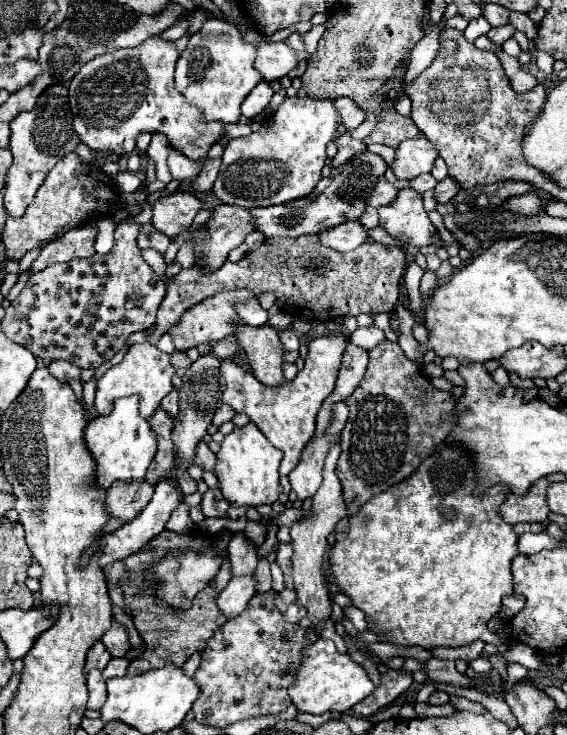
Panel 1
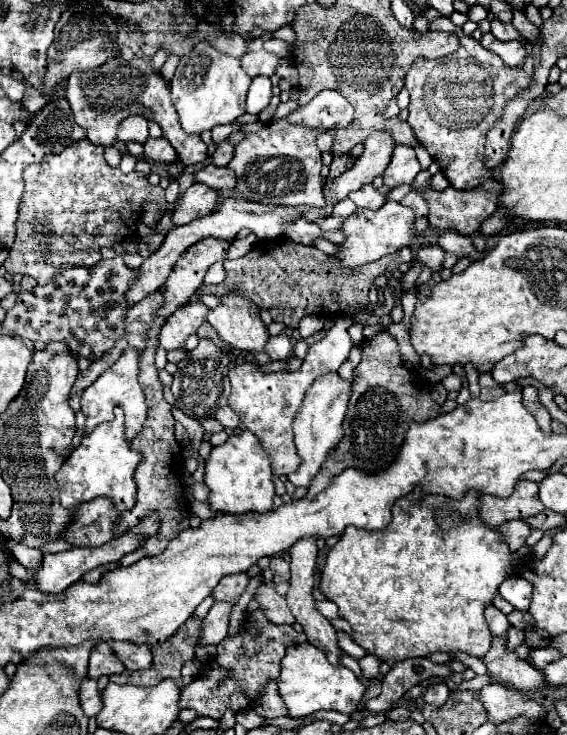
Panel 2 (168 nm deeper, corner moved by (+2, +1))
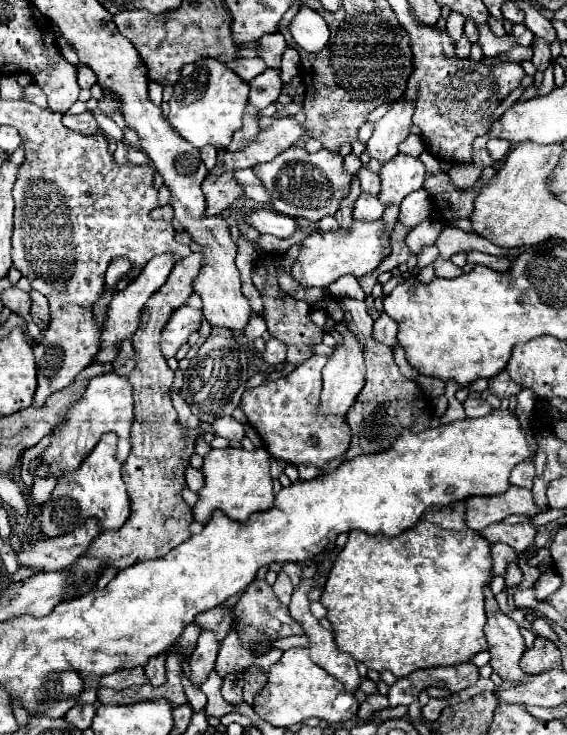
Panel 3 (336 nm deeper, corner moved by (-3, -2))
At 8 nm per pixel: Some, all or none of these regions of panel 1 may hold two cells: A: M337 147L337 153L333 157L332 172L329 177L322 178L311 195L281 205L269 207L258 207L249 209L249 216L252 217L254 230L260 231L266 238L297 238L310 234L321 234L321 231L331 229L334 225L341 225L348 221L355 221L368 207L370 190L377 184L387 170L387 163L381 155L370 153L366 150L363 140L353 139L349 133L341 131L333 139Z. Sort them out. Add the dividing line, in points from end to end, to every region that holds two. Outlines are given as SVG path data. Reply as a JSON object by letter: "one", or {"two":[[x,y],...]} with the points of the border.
{"A":{"two":[[365,150],[358,152],[333,168]]}}

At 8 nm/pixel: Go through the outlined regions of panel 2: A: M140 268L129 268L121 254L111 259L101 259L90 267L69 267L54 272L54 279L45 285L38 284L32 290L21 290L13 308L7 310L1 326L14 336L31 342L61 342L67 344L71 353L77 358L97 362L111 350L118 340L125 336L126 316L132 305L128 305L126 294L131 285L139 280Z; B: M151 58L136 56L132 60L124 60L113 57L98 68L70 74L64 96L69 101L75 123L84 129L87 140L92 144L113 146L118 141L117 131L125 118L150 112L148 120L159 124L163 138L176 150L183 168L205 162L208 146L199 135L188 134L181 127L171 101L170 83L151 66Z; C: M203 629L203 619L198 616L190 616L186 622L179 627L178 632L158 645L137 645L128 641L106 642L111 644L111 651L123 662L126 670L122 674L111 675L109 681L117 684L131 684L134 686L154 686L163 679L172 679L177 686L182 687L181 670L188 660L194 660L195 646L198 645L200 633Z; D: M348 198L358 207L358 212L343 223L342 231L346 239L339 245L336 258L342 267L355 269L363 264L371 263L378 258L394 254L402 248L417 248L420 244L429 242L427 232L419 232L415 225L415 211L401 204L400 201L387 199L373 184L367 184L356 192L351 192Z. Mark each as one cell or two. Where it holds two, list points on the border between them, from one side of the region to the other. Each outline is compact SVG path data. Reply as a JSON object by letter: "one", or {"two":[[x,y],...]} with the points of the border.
{"A":"one","B":"one","C":{"two":[[149,645],[148,648],[152,655],[151,664],[138,670],[126,670]]},"D":{"two":[[388,200],[376,209],[358,209]]}}

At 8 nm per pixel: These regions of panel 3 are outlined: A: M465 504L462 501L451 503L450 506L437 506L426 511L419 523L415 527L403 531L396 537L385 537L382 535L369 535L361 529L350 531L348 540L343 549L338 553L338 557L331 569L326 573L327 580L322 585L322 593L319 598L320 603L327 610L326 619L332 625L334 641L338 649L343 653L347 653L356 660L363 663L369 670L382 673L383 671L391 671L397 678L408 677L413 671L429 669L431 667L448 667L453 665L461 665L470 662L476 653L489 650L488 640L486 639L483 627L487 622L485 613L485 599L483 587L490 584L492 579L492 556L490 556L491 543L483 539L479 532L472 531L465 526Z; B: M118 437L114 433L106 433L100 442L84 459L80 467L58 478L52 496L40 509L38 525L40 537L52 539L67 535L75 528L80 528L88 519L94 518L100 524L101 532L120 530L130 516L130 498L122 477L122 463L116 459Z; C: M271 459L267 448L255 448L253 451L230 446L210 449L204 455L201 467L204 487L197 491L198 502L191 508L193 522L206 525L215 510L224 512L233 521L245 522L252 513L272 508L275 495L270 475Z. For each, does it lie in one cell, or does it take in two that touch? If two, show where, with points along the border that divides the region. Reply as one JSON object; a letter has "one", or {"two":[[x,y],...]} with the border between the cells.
{"A":"one","B":"one","C":"one"}

